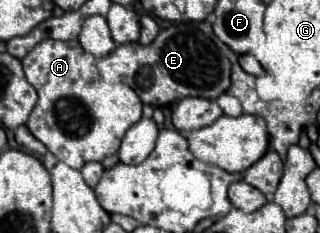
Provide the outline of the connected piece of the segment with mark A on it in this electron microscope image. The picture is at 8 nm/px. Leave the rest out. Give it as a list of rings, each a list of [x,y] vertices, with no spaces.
[[[44,39],[22,59],[22,67],[28,83],[38,93],[28,129],[72,169],[82,169],[88,161],[102,161],[114,155],[126,129],[142,117],[138,95],[124,83],[106,83],[98,73],[96,57],[84,51],[78,41]]]

